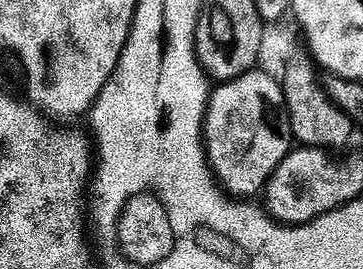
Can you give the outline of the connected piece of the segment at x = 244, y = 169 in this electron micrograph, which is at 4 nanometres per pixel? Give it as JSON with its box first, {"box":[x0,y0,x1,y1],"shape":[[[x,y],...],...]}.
{"box":[205,114,293,198],"shape":[[[206,114],[205,147],[215,179],[232,197],[255,198],[267,187],[267,179],[281,166],[293,144],[279,129],[281,116],[273,114]]]}

